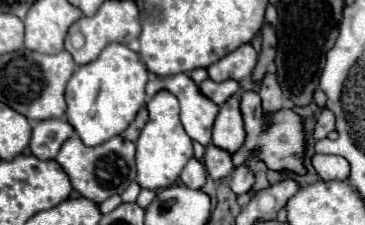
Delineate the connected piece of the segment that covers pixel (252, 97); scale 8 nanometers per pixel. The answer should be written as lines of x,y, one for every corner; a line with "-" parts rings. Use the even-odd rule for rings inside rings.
246,91
240,95
240,113
244,119
246,127
246,143
238,153
234,153
234,167
244,165
250,159
250,149
258,147
258,153
254,159
264,161
270,169
280,171
280,169
290,169
294,173
304,173
302,165
302,155
304,155
304,125
300,115
296,115
292,109
282,109
270,119
264,117
262,107
260,107
260,97
256,91

